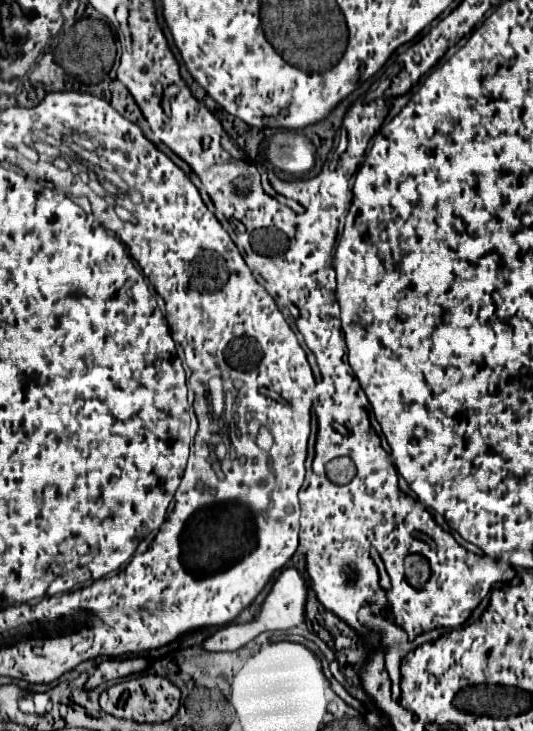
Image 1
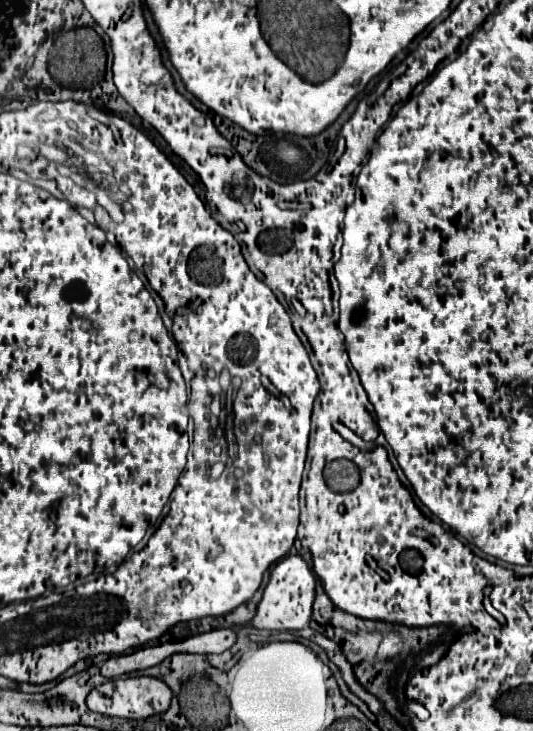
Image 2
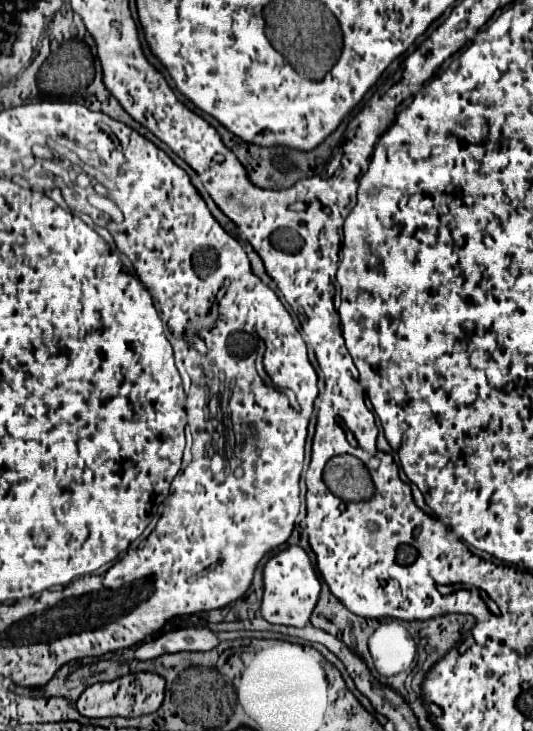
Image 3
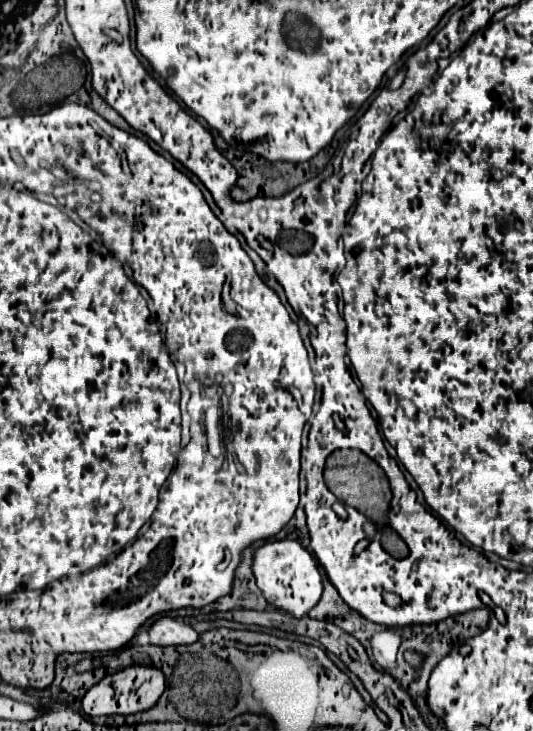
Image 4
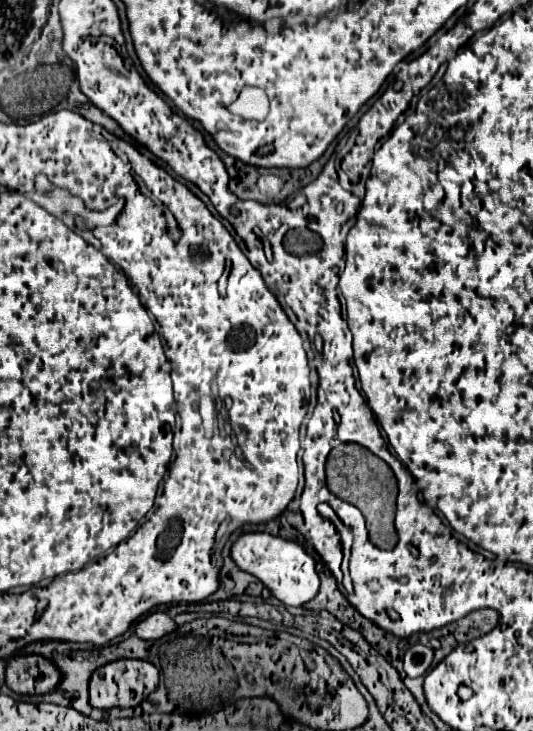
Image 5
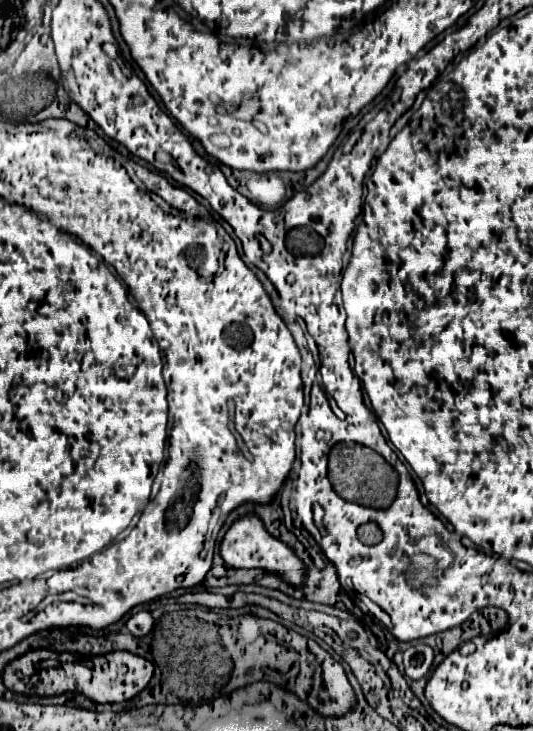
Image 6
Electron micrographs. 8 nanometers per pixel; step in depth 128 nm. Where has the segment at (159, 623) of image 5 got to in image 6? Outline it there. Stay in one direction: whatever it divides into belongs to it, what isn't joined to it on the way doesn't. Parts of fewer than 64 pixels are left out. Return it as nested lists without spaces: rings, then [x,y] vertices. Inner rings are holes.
[[[140,610],[134,616],[130,616],[130,620],[126,622],[126,628],[134,636],[146,636],[154,628],[154,618],[152,618],[152,614],[148,610]]]

